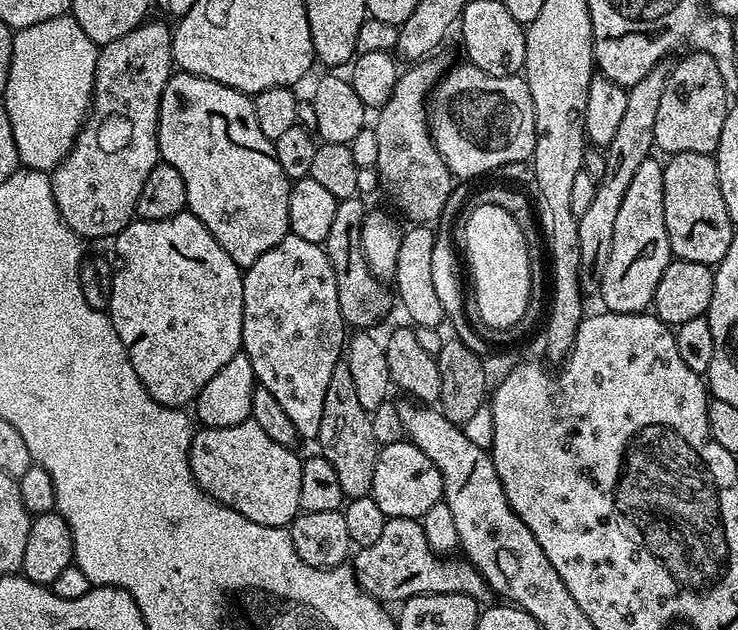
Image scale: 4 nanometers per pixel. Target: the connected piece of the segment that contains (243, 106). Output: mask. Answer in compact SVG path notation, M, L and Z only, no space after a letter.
M173 71L171 78L166 82L166 90L162 90L160 117L156 133L158 134L161 161L174 166L174 170L178 170L178 174L182 174L182 182L186 182L187 211L203 222L206 230L210 230L210 234L218 242L218 246L222 246L222 250L226 250L226 254L230 254L230 258L234 258L234 262L240 265L241 269L246 270L251 264L258 262L258 258L262 254L266 254L266 250L278 246L278 242L282 242L282 238L289 235L288 207L290 206L290 190L293 181L288 179L282 166L278 166L276 145L266 138L266 134L262 134L262 130L258 126L258 118L254 118L252 100L245 93L234 90L230 86L222 86L218 82L207 80L201 76L192 76L189 72Z

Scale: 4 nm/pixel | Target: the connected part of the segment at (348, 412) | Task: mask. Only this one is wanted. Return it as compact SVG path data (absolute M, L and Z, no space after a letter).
M343 362L336 364L326 386L326 402L322 402L322 426L318 430L316 440L318 445L320 444L319 455L324 456L330 466L334 466L335 472L338 473L338 482L348 500L367 496L372 490L378 451L376 428L372 425L372 419L362 402L358 402L350 366Z

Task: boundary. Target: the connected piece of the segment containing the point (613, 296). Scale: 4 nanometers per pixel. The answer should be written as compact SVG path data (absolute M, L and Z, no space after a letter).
M648 157L645 159L640 166L638 171L634 174L633 181L630 182L630 187L626 190L626 195L622 198L621 209L617 213L617 221L614 222L614 237L613 245L610 248L609 261L606 262L605 269L603 270L602 278L600 279L600 287L598 289L598 295L604 302L602 304L605 311L620 312L620 313L636 313L644 312L652 303L654 290L657 289L658 281L662 278L662 274L665 273L666 266L672 259L672 248L669 245L669 235L666 233L666 220L665 220L665 178L664 178L664 167L661 161L656 161L655 157Z

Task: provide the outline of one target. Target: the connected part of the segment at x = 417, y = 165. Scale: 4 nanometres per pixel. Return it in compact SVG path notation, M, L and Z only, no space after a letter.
M432 54L405 67L394 86L394 94L375 113L374 127L378 134L377 174L383 191L392 195L392 200L404 211L403 219L416 226L428 226L439 221L443 207L453 199L454 177L446 166L442 154L432 140L428 123L430 97L437 84L444 79L446 67Z

